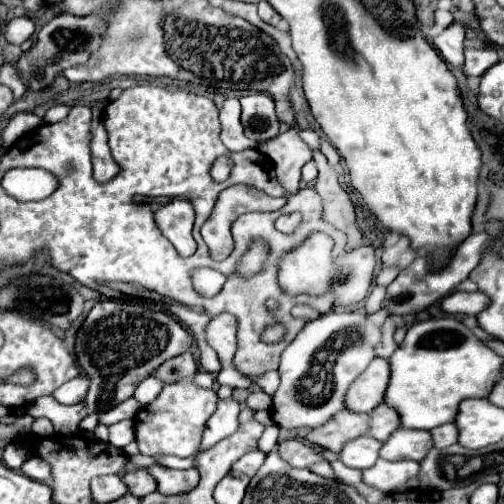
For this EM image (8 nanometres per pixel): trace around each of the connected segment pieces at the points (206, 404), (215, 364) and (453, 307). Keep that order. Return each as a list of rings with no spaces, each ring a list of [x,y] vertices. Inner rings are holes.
[[[193,379],[175,381],[165,385],[163,391],[147,407],[139,409],[135,415],[135,441],[143,455],[177,455],[193,457],[199,451],[199,441],[207,419],[213,415],[217,395],[213,389],[203,389],[193,383]]]
[[[203,335],[199,337],[193,337],[199,347],[199,365],[209,371],[209,373],[217,373],[219,371],[219,359],[217,359],[217,353],[211,349]]]
[[[455,291],[441,301],[441,307],[449,315],[477,315],[489,305],[489,301],[491,299],[483,291],[475,291],[475,293]]]

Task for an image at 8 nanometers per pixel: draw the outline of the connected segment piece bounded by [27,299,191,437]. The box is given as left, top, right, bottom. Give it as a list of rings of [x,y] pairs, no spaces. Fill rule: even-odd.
[[[103,299],[93,305],[75,337],[75,355],[81,375],[89,377],[87,397],[77,405],[57,403],[51,396],[32,401],[27,407],[31,417],[49,417],[59,435],[77,435],[77,423],[99,411],[107,411],[133,395],[135,387],[155,373],[163,361],[177,357],[191,347],[191,335],[165,311],[141,307],[147,303]],[[137,305],[137,307],[133,307]]]

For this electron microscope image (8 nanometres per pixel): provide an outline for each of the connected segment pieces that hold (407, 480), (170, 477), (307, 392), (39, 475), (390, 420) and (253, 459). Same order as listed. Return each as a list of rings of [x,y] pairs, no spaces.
[[[379,459],[377,465],[363,469],[363,483],[383,491],[385,495],[403,493],[407,489],[417,489],[419,463],[415,461],[385,461]]]
[[[151,465],[151,467],[147,467],[147,471],[151,473],[151,477],[155,477],[157,491],[163,495],[187,493],[197,483],[197,475],[193,469],[175,471],[175,469],[169,469],[163,465]]]
[[[327,313],[321,315],[319,319],[307,323],[299,335],[295,337],[295,341],[291,345],[287,345],[287,349],[281,355],[281,365],[279,365],[279,389],[273,395],[273,421],[277,427],[281,429],[289,429],[289,431],[297,431],[301,427],[317,427],[323,425],[325,421],[329,421],[337,411],[341,411],[343,405],[343,395],[347,391],[347,387],[353,383],[353,379],[357,375],[361,375],[365,371],[365,367],[371,363],[371,359],[375,357],[373,349],[381,339],[381,329],[373,323],[367,321],[367,315],[363,313]]]
[[[31,453],[27,457],[27,461],[21,465],[21,473],[25,473],[27,477],[31,477],[35,481],[47,481],[51,477],[51,467],[39,455]]]
[[[385,403],[377,405],[369,413],[369,417],[371,417],[371,429],[367,431],[367,435],[375,437],[377,441],[385,441],[399,427],[397,413],[389,405],[385,405]]]
[[[259,450],[253,451],[247,453],[245,457],[241,457],[241,459],[233,465],[233,469],[235,469],[235,471],[241,471],[241,473],[245,473],[245,475],[249,475],[249,477],[253,477],[259,470],[259,467],[263,465],[263,459],[265,459],[265,453]]]

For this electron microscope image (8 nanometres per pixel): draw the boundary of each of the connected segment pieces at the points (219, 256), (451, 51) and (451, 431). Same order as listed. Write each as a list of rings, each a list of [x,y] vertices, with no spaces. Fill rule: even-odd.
[[[223,191],[215,203],[215,209],[211,217],[203,223],[201,235],[211,249],[211,257],[215,261],[223,261],[233,251],[233,241],[227,239],[229,227],[233,221],[249,211],[269,211],[267,201],[261,201],[261,205],[255,205],[255,201],[245,199],[245,195],[235,195],[235,191]]]
[[[455,23],[451,27],[447,27],[441,35],[437,35],[433,39],[433,45],[437,47],[437,51],[441,53],[441,57],[445,59],[445,63],[449,63],[451,67],[463,67],[463,39],[465,39],[465,27]]]
[[[453,423],[439,425],[439,427],[431,429],[429,433],[433,437],[433,447],[437,447],[437,449],[445,449],[457,441],[457,429]]]

